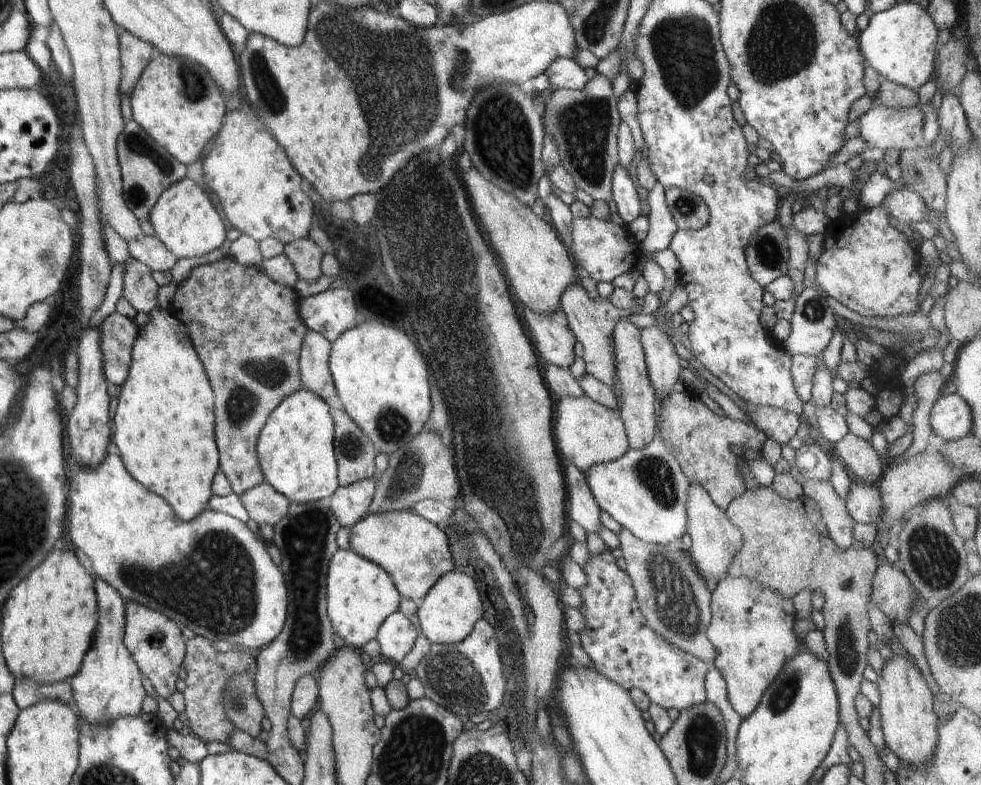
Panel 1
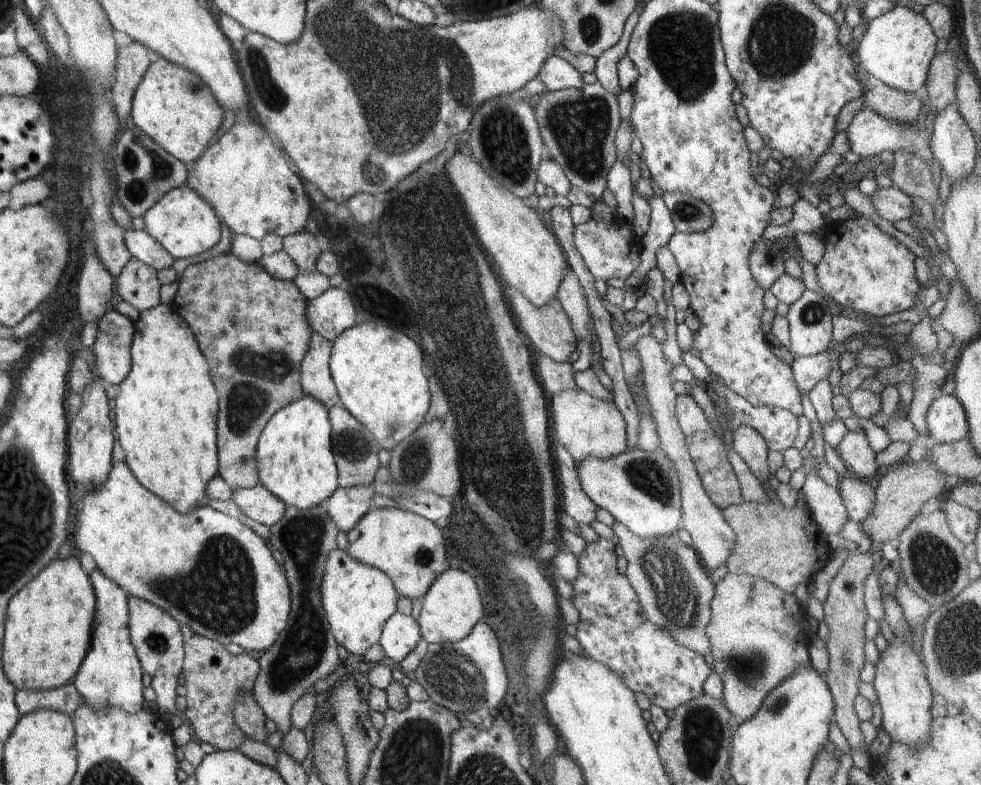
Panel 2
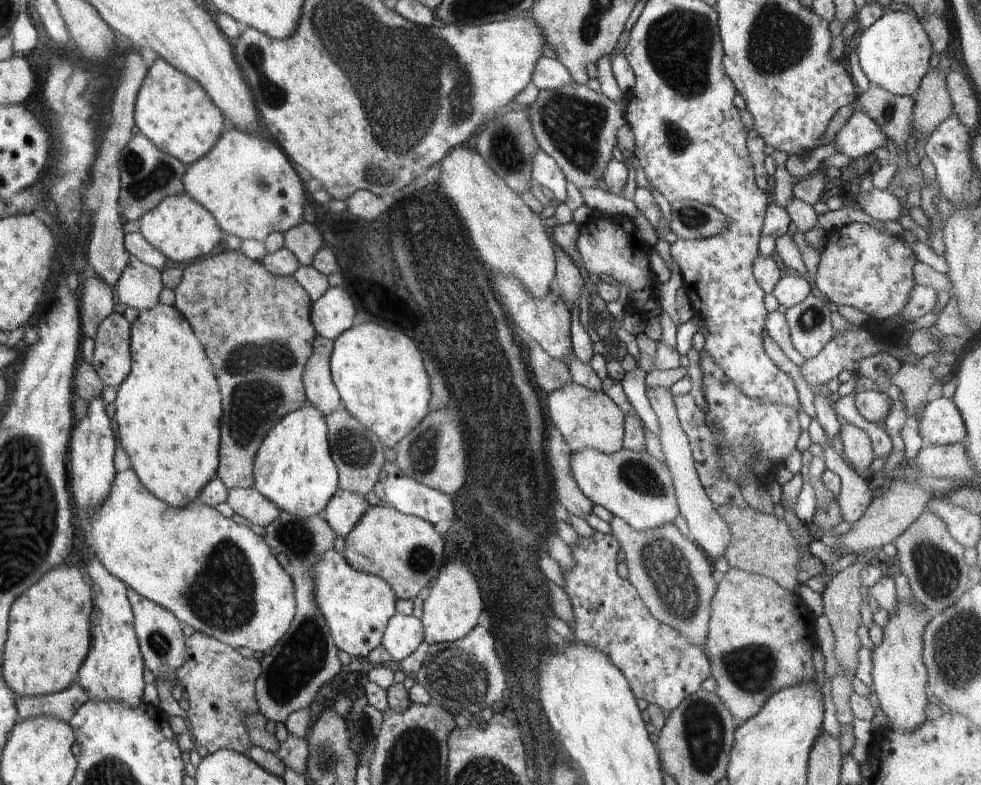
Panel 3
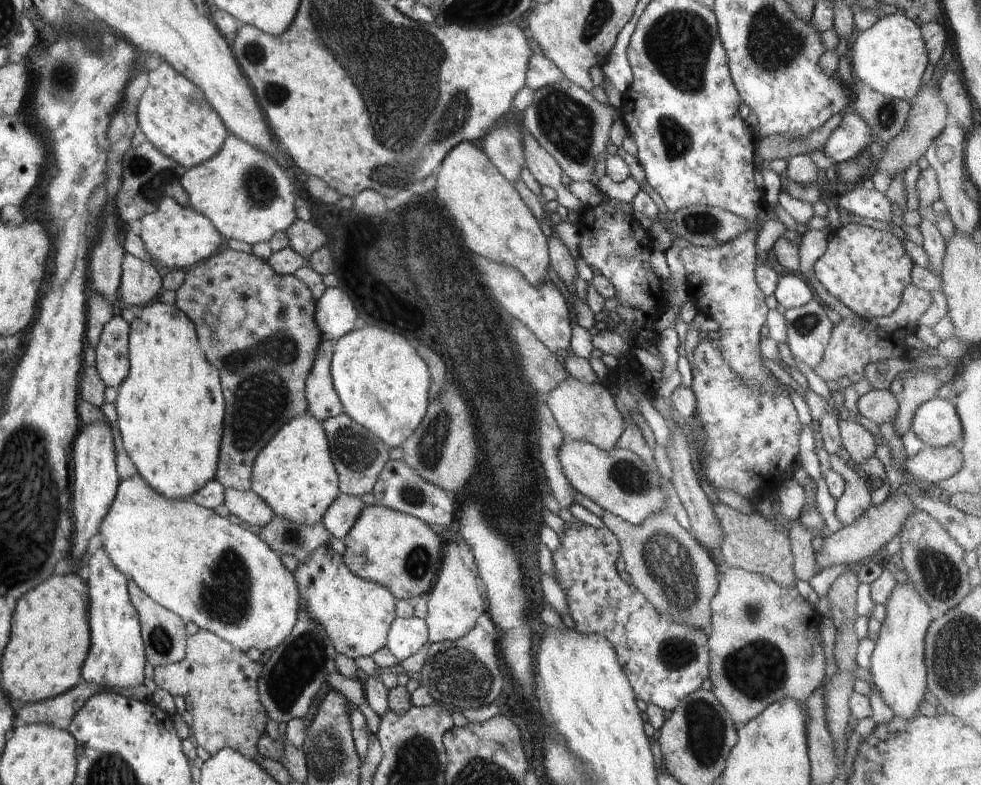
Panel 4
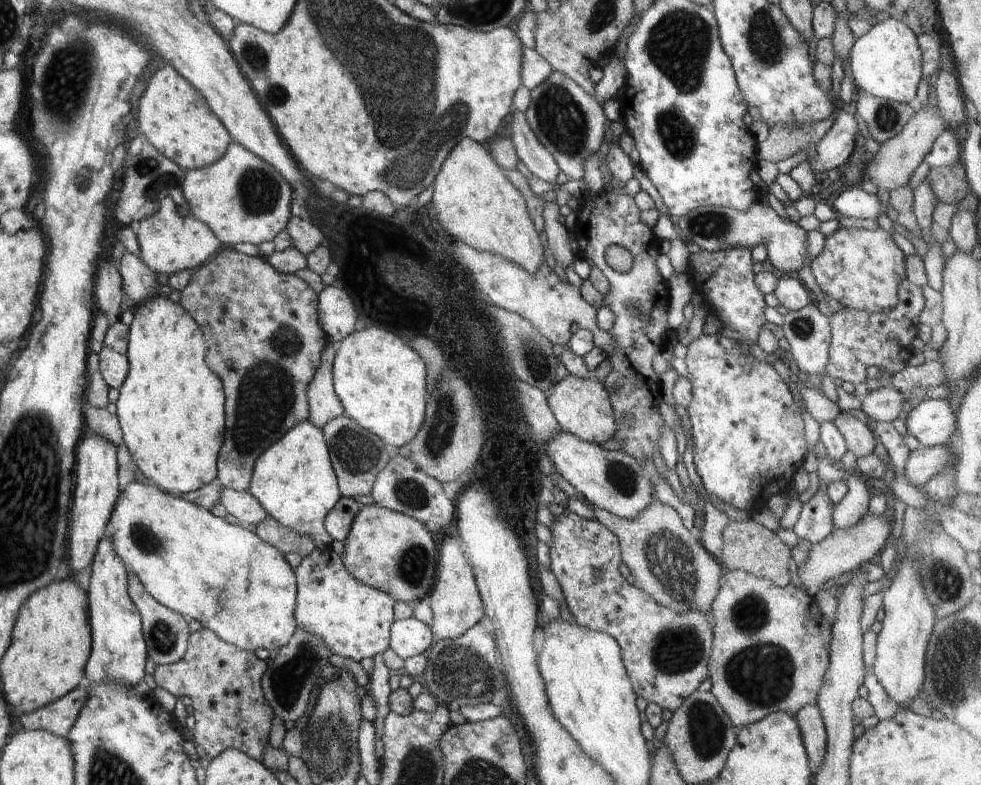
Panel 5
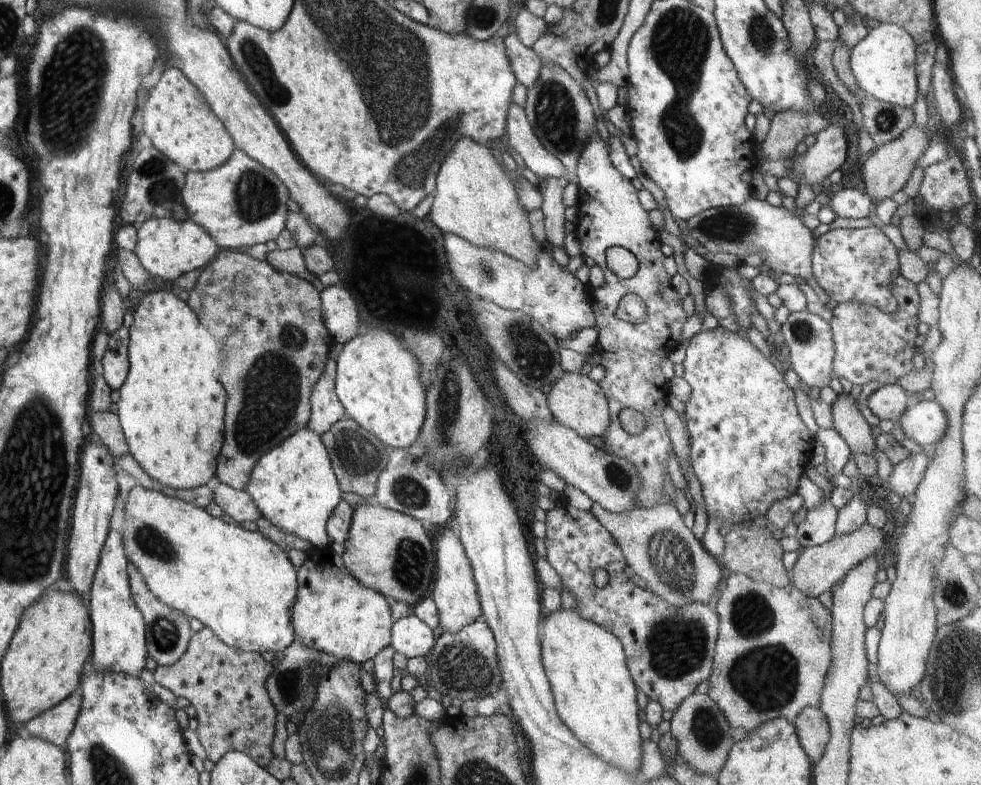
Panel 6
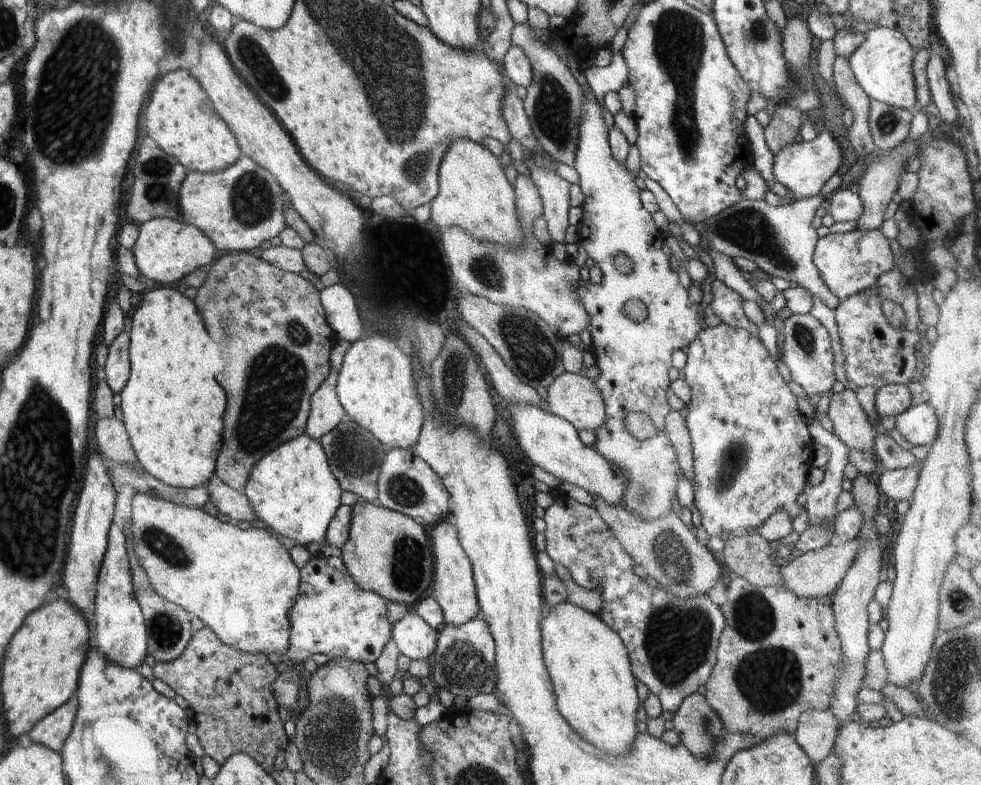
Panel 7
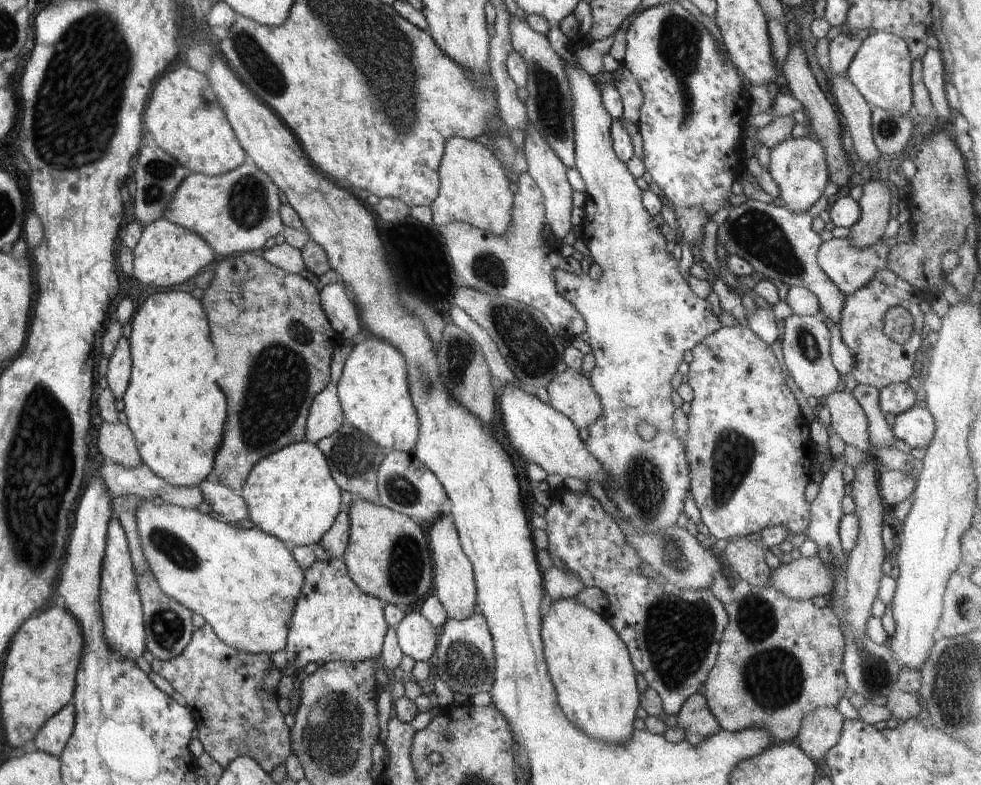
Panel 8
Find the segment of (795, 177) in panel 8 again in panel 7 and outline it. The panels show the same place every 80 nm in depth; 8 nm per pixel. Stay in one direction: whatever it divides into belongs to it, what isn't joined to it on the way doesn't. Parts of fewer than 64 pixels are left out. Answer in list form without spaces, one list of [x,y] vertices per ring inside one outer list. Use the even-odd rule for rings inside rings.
[[[822,127],[817,130],[818,136],[815,139],[803,142],[794,141],[773,155],[773,175],[775,180],[790,191],[792,202],[820,195],[822,186],[834,174],[843,171],[842,152],[832,132]]]

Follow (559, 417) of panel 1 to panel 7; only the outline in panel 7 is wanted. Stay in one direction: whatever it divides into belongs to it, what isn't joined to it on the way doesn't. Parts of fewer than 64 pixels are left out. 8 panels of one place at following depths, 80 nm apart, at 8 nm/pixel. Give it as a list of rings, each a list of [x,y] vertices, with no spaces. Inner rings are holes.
[[[564,371],[547,388],[548,410],[580,430],[594,430],[602,426],[606,407],[600,390],[593,380]]]

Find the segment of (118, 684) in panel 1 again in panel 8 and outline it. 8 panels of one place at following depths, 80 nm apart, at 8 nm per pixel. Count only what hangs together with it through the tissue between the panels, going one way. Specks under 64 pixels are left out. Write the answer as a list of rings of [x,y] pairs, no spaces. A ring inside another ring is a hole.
[[[116,516],[107,526],[107,547],[102,561],[99,584],[99,603],[103,620],[103,633],[107,645],[118,655],[136,662],[146,651],[143,608],[137,589],[137,578],[127,543],[125,530]]]

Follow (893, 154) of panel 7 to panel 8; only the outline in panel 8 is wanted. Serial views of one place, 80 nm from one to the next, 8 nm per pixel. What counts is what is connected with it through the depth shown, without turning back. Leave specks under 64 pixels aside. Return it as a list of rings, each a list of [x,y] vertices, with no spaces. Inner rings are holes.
[[[869,180],[863,185],[863,194],[858,200],[861,215],[856,224],[850,227],[848,238],[855,247],[865,249],[885,238],[889,215],[889,188],[881,180]]]

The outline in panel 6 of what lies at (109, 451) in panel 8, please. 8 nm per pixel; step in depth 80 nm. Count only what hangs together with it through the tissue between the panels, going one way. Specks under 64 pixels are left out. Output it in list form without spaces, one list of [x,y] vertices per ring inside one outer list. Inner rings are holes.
[[[112,411],[92,412],[89,418],[92,430],[96,436],[102,440],[102,444],[110,451],[114,460],[119,460],[121,456],[129,454],[129,446],[117,414]]]

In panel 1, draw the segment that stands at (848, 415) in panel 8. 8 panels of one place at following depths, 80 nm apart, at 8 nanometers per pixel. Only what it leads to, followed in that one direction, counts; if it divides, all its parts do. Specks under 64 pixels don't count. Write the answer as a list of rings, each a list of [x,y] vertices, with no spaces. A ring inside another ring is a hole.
[[[849,432],[834,444],[834,448],[834,455],[843,462],[853,478],[860,478],[868,484],[880,480],[886,464],[870,442]]]

